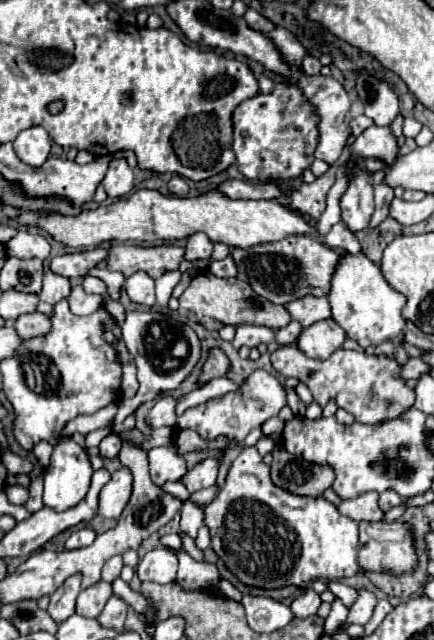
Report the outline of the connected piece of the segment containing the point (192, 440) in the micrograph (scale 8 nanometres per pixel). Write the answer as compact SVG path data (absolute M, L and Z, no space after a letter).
M192 429L178 431L176 443L178 443L180 455L184 455L184 453L188 453L188 451L194 451L194 449L226 449L226 447L232 447L232 443L226 441L224 437L220 437L220 439L216 439L216 441L206 441L206 439L202 439L202 437L198 437L198 433L194 433Z

